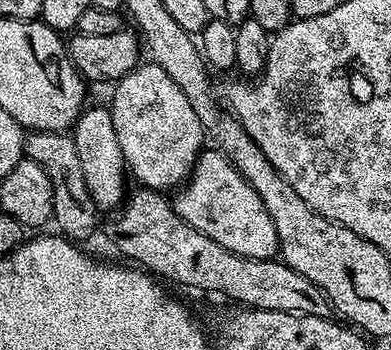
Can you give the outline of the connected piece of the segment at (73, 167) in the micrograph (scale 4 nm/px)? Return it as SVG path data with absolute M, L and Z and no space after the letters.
M34 131L26 134L24 158L43 165L47 177L51 177L51 189L55 197L52 222L57 223L56 230L74 241L91 238L97 227L99 208L87 189L87 177L83 177L83 169L79 166L79 153L75 153L72 134L64 131Z

